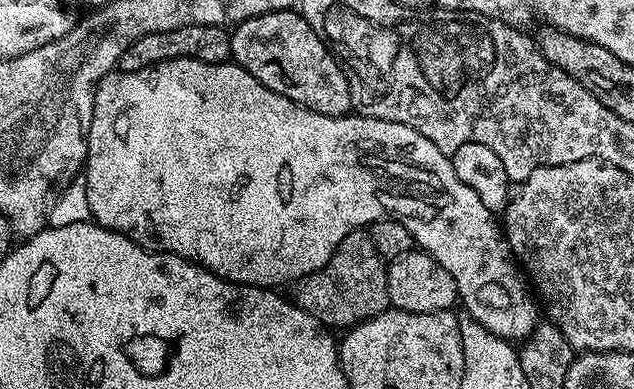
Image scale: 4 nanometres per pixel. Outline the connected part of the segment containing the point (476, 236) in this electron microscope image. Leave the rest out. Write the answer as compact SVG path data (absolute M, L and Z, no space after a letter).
M174 58L140 70L116 68L105 75L99 81L93 100L93 120L87 137L86 174L85 185L91 209L90 217L98 225L105 227L106 230L115 230L119 234L130 236L144 250L190 258L209 272L216 274L218 278L224 278L226 282L239 282L243 286L264 288L283 288L279 287L283 285L286 287L299 278L309 276L321 269L329 260L329 256L337 252L337 244L341 244L341 240L345 240L349 232L370 227L371 223L380 222L386 216L409 228L414 245L431 254L437 265L445 272L449 272L449 276L453 276L461 306L463 302L462 309L470 314L473 320L477 320L477 324L489 328L489 332L493 332L498 338L506 338L512 344L525 340L541 318L541 310L533 297L532 287L515 255L511 253L504 227L497 221L496 215L489 208L485 208L485 204L481 204L477 192L473 192L469 184L461 184L461 180L457 180L457 172L453 172L450 157L442 154L437 144L425 140L421 132L400 122L364 118L363 115L354 112L345 114L342 118L313 112L265 88L261 80L257 80L245 68L235 65L231 60L209 64L192 58Z

